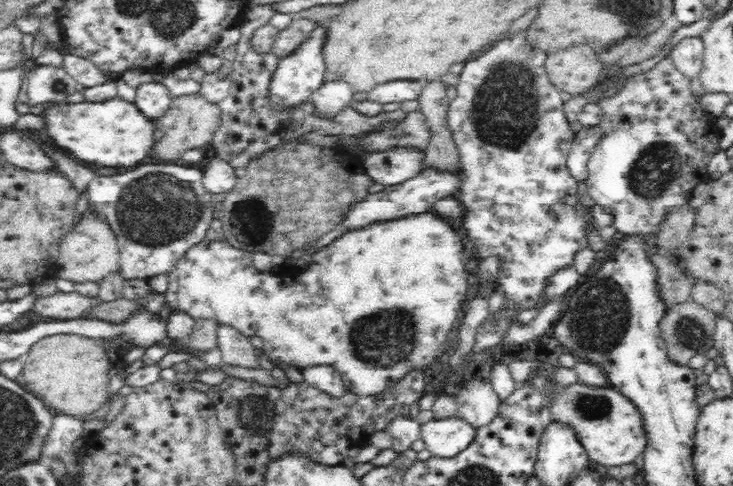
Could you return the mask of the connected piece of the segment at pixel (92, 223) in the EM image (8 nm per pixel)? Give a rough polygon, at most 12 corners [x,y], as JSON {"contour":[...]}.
{"contour":[[85,214],[59,242],[55,276],[99,283],[118,272],[110,226]]}

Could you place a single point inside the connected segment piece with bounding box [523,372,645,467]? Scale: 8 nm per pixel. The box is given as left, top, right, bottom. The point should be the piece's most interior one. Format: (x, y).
(602, 419)

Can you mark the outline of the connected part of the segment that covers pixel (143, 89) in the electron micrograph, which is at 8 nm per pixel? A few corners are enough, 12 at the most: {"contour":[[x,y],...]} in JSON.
{"contour":[[153,80],[138,86],[133,103],[146,118],[164,116],[172,95]]}

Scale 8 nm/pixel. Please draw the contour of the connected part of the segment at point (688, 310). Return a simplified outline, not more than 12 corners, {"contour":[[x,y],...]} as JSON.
{"contour":[[668,306],[659,329],[668,359],[688,365],[712,346],[717,315]]}

